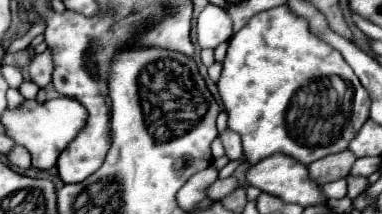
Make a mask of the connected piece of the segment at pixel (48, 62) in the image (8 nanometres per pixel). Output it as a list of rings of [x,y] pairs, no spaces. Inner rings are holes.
[[[51,49],[35,55],[35,59],[29,65],[29,75],[31,81],[35,81],[39,87],[45,87],[51,83],[51,73],[53,73],[53,55]]]

